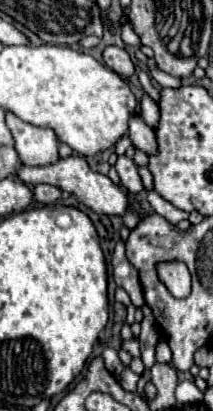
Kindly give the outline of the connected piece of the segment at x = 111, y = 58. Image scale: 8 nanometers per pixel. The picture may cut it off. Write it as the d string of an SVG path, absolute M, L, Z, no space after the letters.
M108 46L104 50L104 62L106 62L106 66L110 66L116 74L120 74L124 78L130 78L134 74L134 64L132 64L128 52L118 46Z

